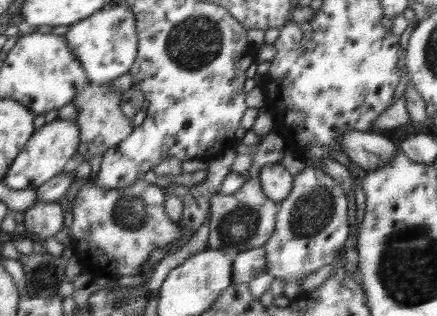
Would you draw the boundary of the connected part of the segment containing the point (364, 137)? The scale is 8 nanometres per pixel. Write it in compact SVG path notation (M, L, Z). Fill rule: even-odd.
M355 130L340 133L340 150L362 171L382 167L396 155L396 145L381 131L360 132Z

